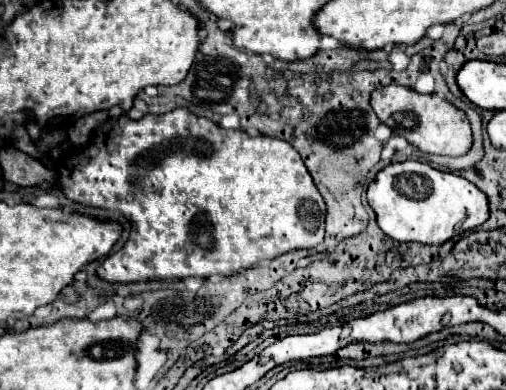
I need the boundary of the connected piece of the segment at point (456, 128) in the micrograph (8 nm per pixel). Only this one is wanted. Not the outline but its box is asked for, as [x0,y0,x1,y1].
[371,86,473,156]

